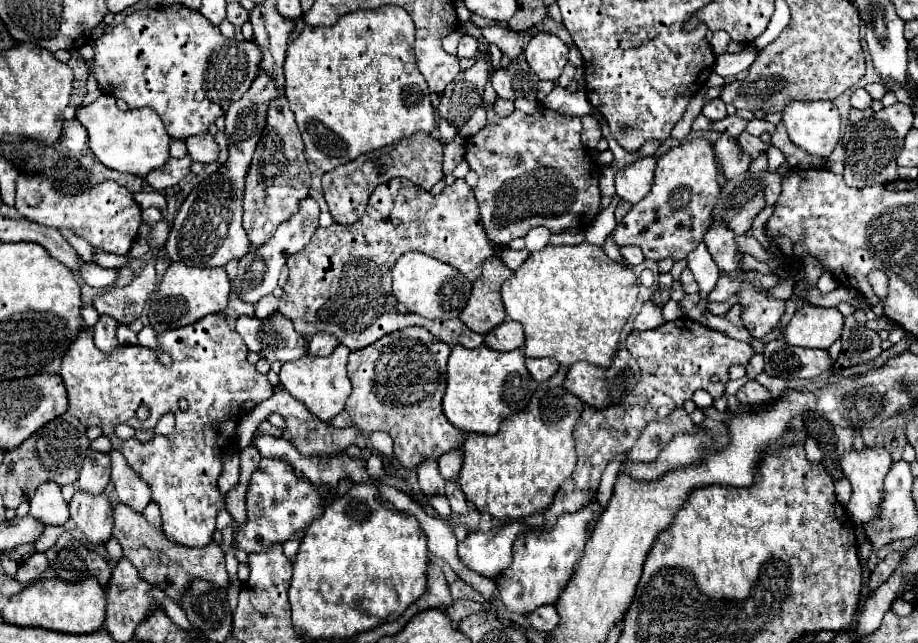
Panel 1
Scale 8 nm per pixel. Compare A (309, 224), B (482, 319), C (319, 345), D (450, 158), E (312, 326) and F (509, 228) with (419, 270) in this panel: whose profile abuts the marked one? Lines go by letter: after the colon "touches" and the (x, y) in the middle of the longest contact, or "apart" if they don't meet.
A: apart
B: touches (466, 302)
C: apart
D: apart
E: touches (429, 256)
F: apart

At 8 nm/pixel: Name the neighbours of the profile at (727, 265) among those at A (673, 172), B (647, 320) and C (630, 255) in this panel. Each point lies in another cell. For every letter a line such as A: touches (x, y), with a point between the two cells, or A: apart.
A: touches (706, 232)
B: apart
C: apart

